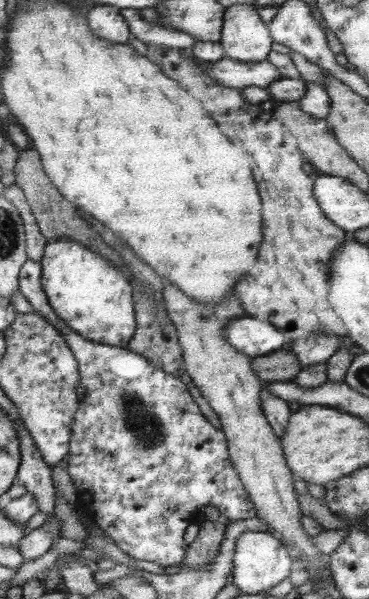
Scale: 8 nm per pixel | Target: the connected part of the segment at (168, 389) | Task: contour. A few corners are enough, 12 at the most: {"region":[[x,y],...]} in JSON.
{"region":[[69,327],[78,508],[129,558],[183,562],[201,506],[257,516],[187,386]]}

